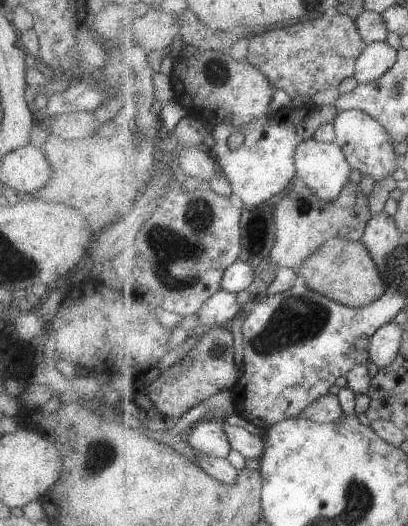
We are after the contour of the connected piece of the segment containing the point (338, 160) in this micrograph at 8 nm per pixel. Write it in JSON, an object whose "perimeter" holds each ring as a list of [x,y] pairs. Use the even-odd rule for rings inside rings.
{"perimeter":[[[316,139],[298,147],[298,177],[324,202],[334,202],[350,180],[352,167],[346,153],[338,144]]]}

